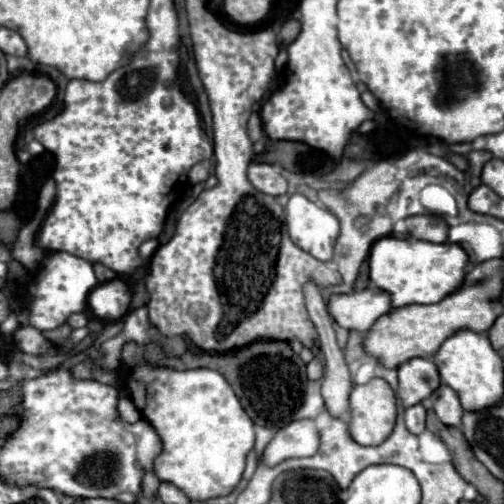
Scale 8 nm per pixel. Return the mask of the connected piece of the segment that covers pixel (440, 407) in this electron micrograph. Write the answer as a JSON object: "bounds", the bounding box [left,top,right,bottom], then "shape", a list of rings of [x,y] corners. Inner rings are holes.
{"bounds":[431,385,465,427],"shape":[[[441,385],[431,397],[431,405],[433,405],[433,411],[437,413],[437,417],[445,423],[445,425],[453,425],[453,427],[461,427],[461,415],[465,413],[461,403],[459,403],[459,397],[457,393],[447,387],[447,385]]]}

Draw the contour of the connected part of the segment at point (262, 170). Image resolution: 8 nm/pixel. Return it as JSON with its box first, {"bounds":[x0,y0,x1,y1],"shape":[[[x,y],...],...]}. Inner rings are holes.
{"bounds":[247,163,287,197],"shape":[[[251,163],[247,175],[249,175],[249,181],[253,183],[253,187],[259,189],[261,193],[267,193],[273,197],[287,193],[287,181],[277,171],[277,167],[273,167],[269,163]]]}

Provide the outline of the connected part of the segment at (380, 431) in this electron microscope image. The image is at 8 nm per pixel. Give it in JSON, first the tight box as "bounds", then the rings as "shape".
{"bounds":[349,379,395,445],"shape":[[[385,379],[353,387],[349,431],[359,445],[381,445],[395,427],[395,393]]]}

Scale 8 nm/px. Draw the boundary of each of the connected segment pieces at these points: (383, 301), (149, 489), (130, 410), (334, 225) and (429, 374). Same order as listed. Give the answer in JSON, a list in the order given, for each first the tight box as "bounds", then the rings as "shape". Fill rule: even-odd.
[{"bounds":[327,285,393,333],"shape":[[[371,285],[349,295],[331,295],[327,309],[341,327],[367,333],[381,315],[387,315],[393,309],[393,305],[385,291]]]},{"bounds":[143,473,159,499],"shape":[[[145,473],[145,477],[143,477],[143,495],[147,497],[147,499],[155,499],[157,497],[157,487],[159,487],[159,479],[157,479],[157,475],[155,473]]]},{"bounds":[119,397,141,423],"shape":[[[121,397],[121,401],[119,401],[119,413],[121,413],[121,417],[123,417],[125,421],[129,421],[129,423],[141,419],[141,413],[139,413],[137,407],[133,405],[133,401],[131,401],[131,399],[125,399],[125,397]]]},{"bounds":[285,193,339,261],"shape":[[[299,193],[291,195],[285,213],[293,243],[319,261],[331,261],[333,245],[339,235],[337,217],[329,209],[309,201]]]},{"bounds":[399,359,441,407],"shape":[[[409,359],[399,365],[399,397],[405,407],[427,399],[441,385],[437,365],[431,359]]]}]

